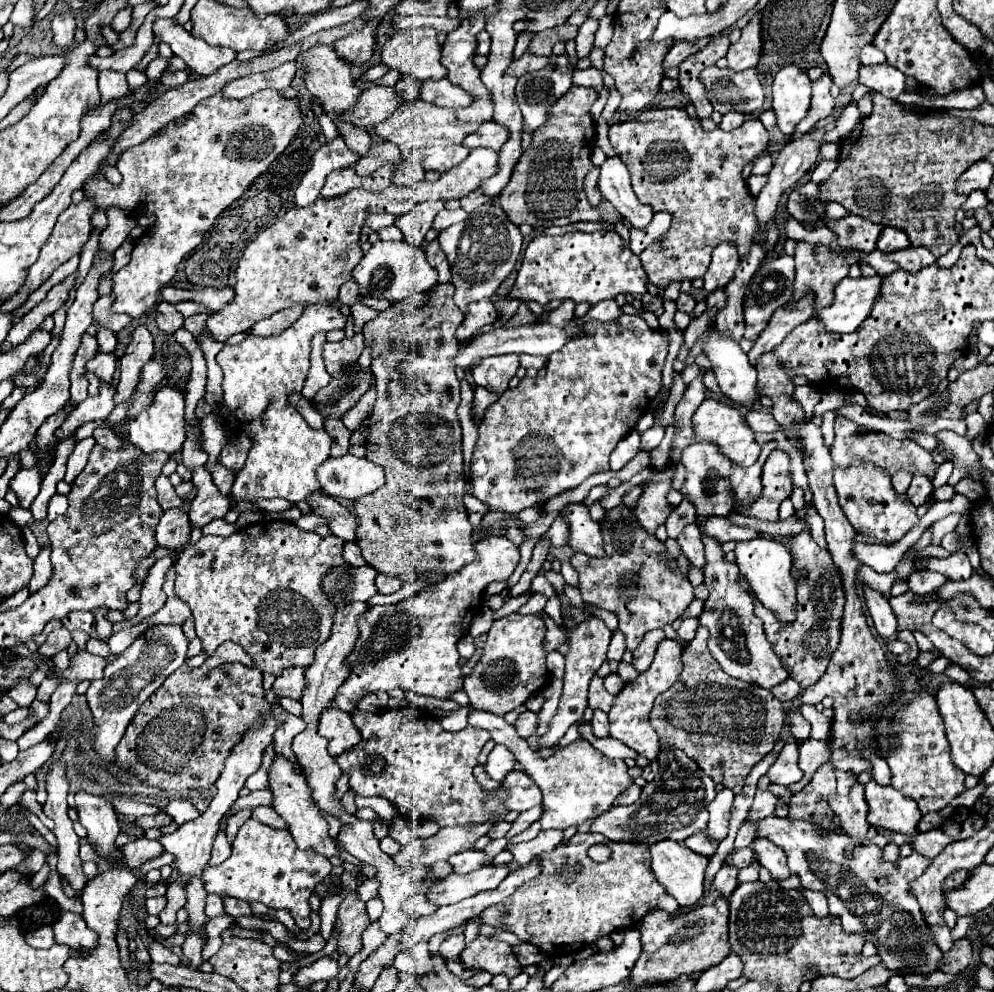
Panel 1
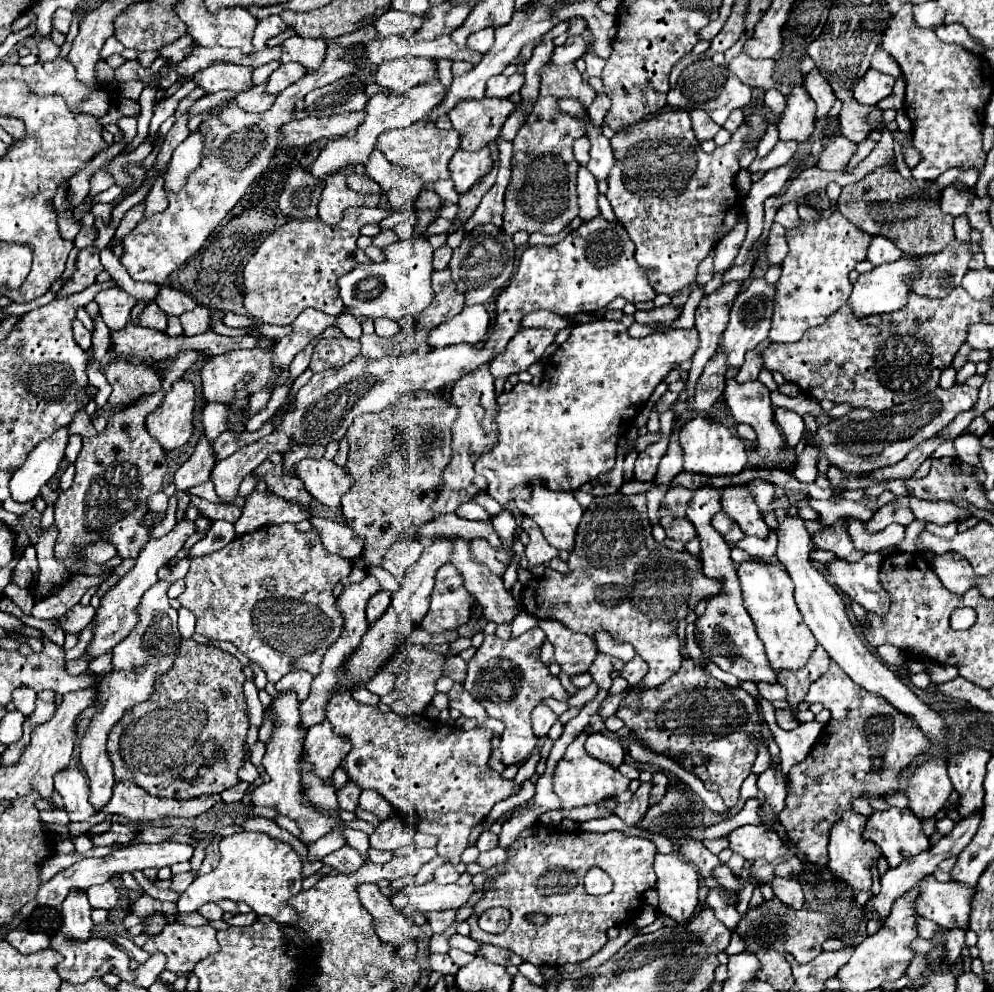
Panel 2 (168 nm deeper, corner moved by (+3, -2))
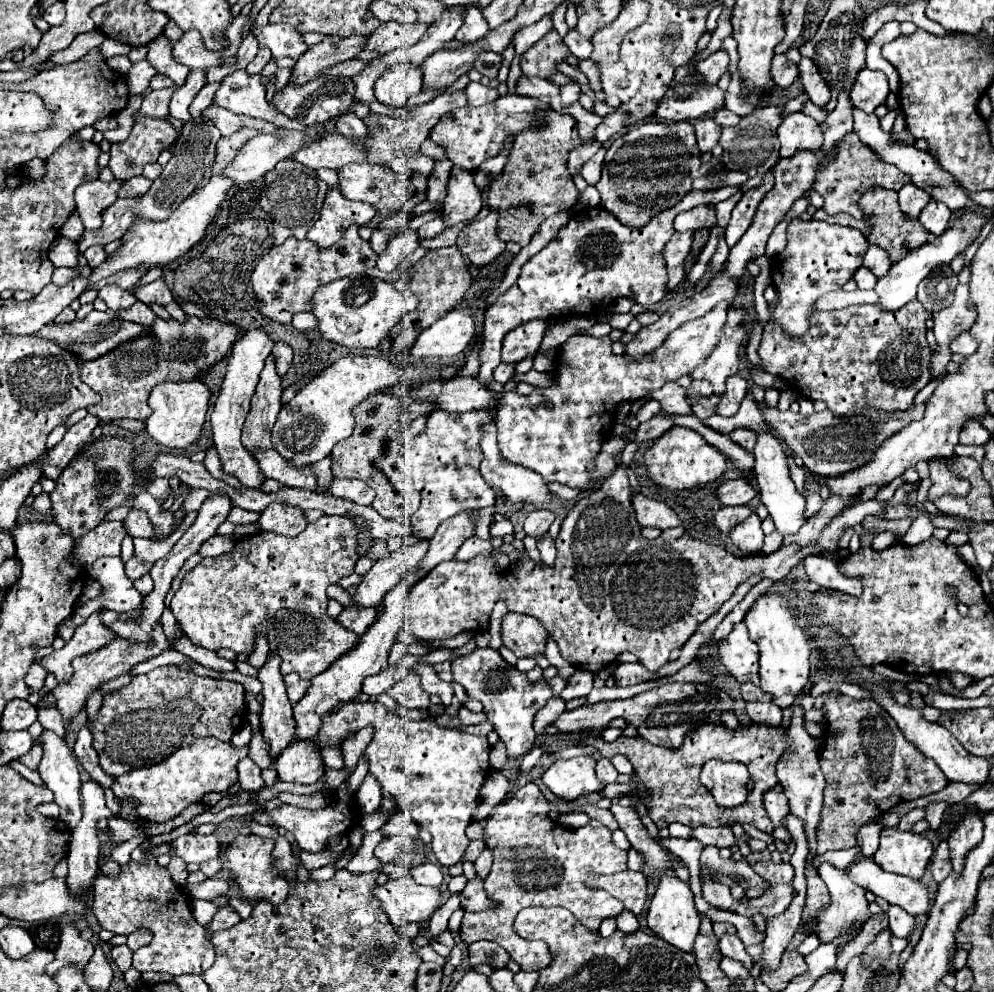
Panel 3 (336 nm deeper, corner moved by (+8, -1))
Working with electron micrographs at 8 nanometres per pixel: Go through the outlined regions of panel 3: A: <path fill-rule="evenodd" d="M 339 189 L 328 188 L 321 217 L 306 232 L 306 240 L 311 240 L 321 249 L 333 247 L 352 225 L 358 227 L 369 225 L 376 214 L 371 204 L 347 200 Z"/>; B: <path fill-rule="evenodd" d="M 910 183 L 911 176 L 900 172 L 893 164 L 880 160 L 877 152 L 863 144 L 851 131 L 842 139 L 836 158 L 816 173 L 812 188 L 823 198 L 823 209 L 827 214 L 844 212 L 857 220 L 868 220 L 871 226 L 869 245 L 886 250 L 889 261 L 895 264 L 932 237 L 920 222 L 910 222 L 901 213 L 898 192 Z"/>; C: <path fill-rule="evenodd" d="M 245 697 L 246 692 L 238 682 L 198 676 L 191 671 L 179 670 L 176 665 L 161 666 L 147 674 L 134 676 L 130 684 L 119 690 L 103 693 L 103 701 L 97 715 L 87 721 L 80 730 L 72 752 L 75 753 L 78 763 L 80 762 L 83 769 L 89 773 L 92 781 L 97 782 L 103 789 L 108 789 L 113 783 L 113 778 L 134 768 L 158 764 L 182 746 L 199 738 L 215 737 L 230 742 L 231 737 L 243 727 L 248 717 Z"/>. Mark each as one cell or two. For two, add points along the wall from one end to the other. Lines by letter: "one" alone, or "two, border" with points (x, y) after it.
A: one
B: two, border (897, 193), (881, 187), (871, 188), (865, 192), (858, 203), (871, 214), (867, 219)
C: two, border (86, 724), (91, 735), (91, 745), (97, 754), (98, 764), (112, 778)

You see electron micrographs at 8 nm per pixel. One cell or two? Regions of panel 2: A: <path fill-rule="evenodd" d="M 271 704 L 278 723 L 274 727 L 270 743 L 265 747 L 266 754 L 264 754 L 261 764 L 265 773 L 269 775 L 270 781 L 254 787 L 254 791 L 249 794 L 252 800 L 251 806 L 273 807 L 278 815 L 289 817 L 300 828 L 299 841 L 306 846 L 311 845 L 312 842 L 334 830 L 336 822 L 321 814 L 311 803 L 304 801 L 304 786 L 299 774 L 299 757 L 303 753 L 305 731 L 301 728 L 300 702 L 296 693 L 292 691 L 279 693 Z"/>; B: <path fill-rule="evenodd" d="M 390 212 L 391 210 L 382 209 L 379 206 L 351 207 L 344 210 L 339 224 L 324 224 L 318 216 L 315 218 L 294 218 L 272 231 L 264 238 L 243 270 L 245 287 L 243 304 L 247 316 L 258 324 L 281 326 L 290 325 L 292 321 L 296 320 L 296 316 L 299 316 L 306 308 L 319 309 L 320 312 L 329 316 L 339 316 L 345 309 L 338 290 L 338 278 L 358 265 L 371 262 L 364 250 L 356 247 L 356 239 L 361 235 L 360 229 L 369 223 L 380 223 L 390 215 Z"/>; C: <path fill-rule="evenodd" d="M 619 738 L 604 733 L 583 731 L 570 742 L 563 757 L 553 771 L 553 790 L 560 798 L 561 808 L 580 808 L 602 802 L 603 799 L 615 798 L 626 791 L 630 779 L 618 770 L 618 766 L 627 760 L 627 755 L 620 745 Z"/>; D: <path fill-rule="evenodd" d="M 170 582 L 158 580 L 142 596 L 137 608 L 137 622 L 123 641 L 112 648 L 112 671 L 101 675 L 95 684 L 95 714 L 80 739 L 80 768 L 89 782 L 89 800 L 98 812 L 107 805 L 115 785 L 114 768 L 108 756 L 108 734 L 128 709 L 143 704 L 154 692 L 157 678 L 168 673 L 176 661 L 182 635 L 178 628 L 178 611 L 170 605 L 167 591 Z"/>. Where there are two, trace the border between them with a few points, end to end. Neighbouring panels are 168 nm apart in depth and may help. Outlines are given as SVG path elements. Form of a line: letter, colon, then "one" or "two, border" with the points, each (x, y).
A: one
B: one
C: two, border (590, 734), (585, 739), (585, 750), (591, 756), (617, 768)
D: one

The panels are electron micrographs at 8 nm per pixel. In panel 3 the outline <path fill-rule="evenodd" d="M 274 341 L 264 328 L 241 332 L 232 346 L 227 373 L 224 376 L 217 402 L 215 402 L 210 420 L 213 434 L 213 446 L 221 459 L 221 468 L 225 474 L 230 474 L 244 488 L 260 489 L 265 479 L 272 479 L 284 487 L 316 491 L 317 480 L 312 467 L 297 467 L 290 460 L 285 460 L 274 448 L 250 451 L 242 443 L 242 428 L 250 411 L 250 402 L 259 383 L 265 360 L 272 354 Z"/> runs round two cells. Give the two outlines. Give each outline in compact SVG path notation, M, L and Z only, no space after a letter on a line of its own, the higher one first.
M264 328L241 332L234 346L232 346L227 373L224 376L217 402L215 402L210 420L213 434L213 446L221 459L221 468L225 474L230 474L244 488L260 489L266 476L261 473L257 461L246 450L242 443L242 428L250 411L250 402L259 383L265 360L272 354L274 341Z
M274 448L249 452L257 461L261 473L266 479L272 479L284 487L316 491L317 480L312 467L297 467L290 460L285 460Z

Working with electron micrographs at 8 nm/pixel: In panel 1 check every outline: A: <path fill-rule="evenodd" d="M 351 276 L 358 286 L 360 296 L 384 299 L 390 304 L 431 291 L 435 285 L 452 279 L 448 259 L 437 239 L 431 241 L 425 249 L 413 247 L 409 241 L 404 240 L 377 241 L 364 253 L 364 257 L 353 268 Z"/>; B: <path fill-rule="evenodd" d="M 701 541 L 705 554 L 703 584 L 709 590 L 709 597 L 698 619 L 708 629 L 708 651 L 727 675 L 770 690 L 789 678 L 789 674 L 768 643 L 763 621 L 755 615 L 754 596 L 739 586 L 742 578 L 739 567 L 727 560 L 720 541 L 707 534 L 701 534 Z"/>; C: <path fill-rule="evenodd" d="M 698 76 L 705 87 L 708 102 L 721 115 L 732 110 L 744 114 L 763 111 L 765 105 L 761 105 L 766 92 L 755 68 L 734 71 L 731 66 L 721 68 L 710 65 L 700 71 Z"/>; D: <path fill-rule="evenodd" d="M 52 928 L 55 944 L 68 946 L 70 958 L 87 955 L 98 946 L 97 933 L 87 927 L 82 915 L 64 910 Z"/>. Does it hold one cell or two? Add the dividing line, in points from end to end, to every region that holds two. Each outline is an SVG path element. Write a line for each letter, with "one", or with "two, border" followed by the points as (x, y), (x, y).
A: two, border (424, 249), (428, 262), (436, 270), (438, 283)
B: one
C: one
D: one

